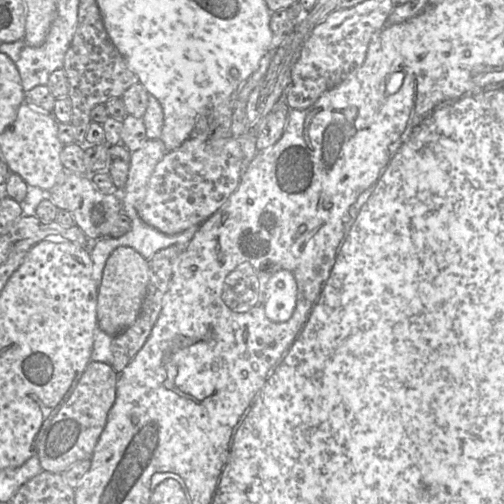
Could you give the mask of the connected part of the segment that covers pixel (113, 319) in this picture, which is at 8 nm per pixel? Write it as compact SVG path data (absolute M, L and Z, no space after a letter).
M117 247L107 259L98 288L97 327L116 336L132 325L141 310L148 282L148 260L132 247Z

